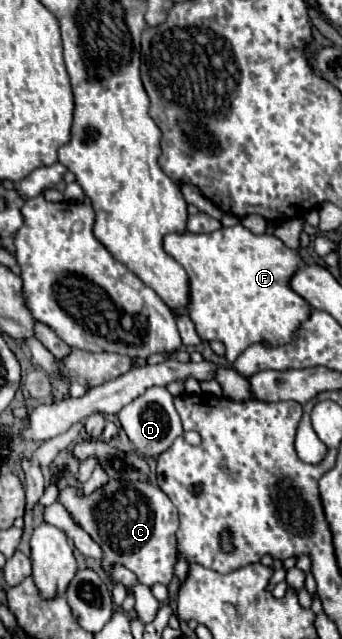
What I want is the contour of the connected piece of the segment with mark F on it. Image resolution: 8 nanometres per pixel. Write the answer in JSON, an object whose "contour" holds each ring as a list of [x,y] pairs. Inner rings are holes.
{"contour":[[[236,224],[210,234],[166,234],[164,250],[188,274],[188,316],[198,336],[206,342],[224,342],[228,364],[254,342],[268,340],[274,346],[290,342],[310,314],[310,304],[288,286],[302,258],[276,236],[254,236],[248,228]]]}

